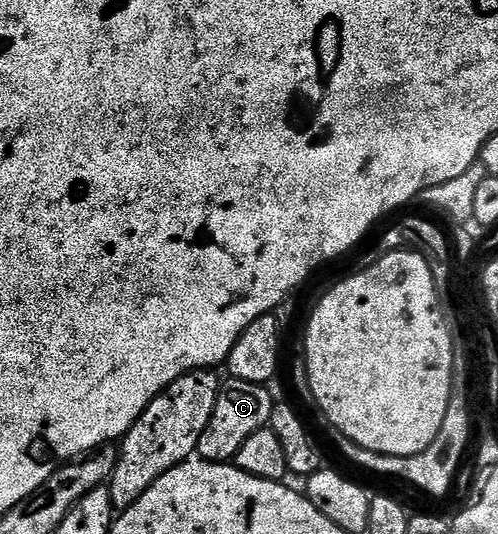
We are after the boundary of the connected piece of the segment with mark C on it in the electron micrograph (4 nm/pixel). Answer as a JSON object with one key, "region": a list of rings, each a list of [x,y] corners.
{"region":[[[229,377],[227,381],[216,394],[210,424],[206,424],[206,432],[202,432],[196,445],[196,454],[205,462],[231,463],[238,448],[242,448],[242,444],[246,444],[246,440],[254,436],[254,432],[265,429],[272,421],[274,397],[272,398],[267,385],[233,377]]]}

